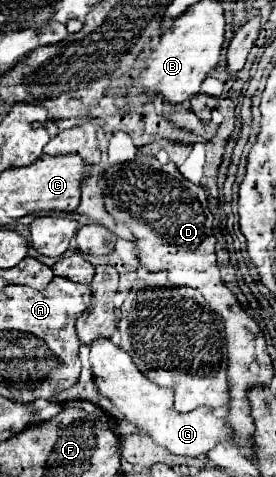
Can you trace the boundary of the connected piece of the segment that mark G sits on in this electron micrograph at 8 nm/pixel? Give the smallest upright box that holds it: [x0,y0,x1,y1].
[91,338,233,458]

